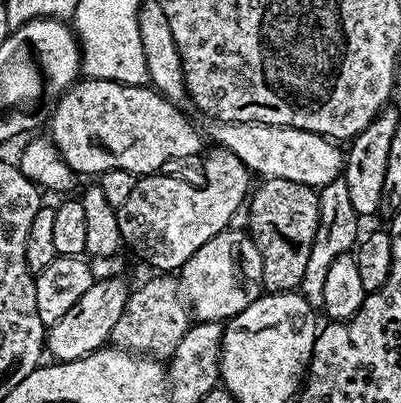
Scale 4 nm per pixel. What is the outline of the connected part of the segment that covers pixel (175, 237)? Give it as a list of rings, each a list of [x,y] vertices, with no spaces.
[[[211,146],[211,149],[202,157],[203,160],[203,181],[200,184],[190,184],[179,176],[163,176],[167,174],[152,174],[136,179],[129,198],[125,198],[123,205],[118,208],[118,219],[120,226],[120,238],[128,248],[131,247],[141,259],[147,264],[152,264],[163,274],[179,270],[189,258],[192,258],[195,251],[205,245],[214,235],[226,229],[235,211],[244,207],[249,193],[252,191],[253,173],[233,154],[225,148]]]

